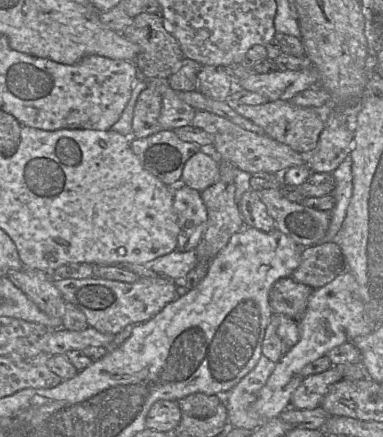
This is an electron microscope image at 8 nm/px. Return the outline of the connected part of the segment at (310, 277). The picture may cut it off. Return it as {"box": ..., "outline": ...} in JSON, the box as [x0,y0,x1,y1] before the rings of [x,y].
{"box":[291,242,346,290],"outline":[[[336,242],[304,248],[301,264],[291,275],[295,281],[315,290],[332,282],[346,271],[342,251]]]}

